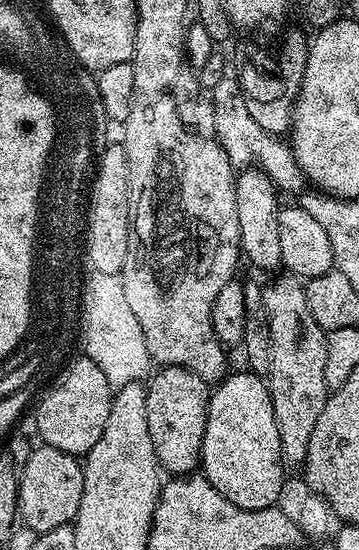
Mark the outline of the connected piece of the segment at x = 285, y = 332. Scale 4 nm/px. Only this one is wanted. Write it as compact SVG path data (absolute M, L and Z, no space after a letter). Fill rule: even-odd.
M290 274L276 275L271 285L263 288L265 310L269 314L269 387L273 414L277 418L277 434L281 438L281 454L283 463L288 469L298 469L307 456L309 450L309 434L313 434L313 426L317 426L317 418L321 418L321 410L325 410L325 402L329 389L325 382L325 358L327 357L327 343L321 326L317 326L317 318L309 310L307 290L300 277Z

